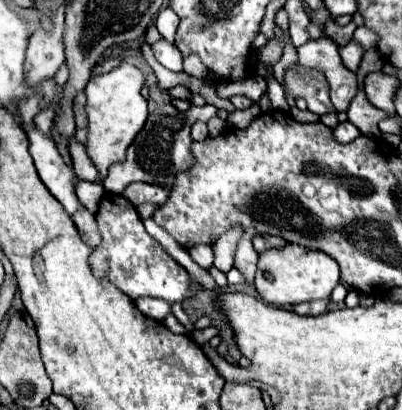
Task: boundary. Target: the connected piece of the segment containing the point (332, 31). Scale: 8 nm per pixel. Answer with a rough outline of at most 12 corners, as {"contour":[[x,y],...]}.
{"contour":[[327,19],[325,33],[345,47],[353,39],[355,23],[339,27],[333,19]]}

